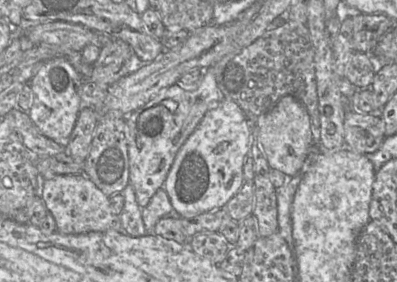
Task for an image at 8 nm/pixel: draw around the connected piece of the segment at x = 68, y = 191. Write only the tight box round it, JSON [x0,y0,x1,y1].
[40,174,121,235]

